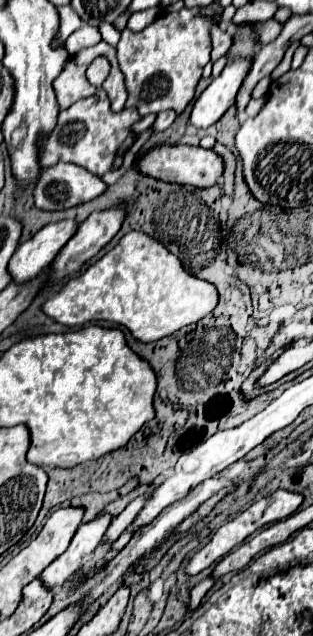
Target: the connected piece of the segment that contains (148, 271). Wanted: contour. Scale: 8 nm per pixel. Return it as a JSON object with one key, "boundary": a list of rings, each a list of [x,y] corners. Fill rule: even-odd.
{"boundary":[[[130,231],[84,273],[68,279],[64,287],[42,305],[42,311],[66,327],[82,327],[90,321],[112,321],[124,325],[136,341],[152,343],[180,327],[200,321],[212,313],[216,303],[218,291],[212,283],[186,273],[180,259],[168,253],[160,241]]]}

